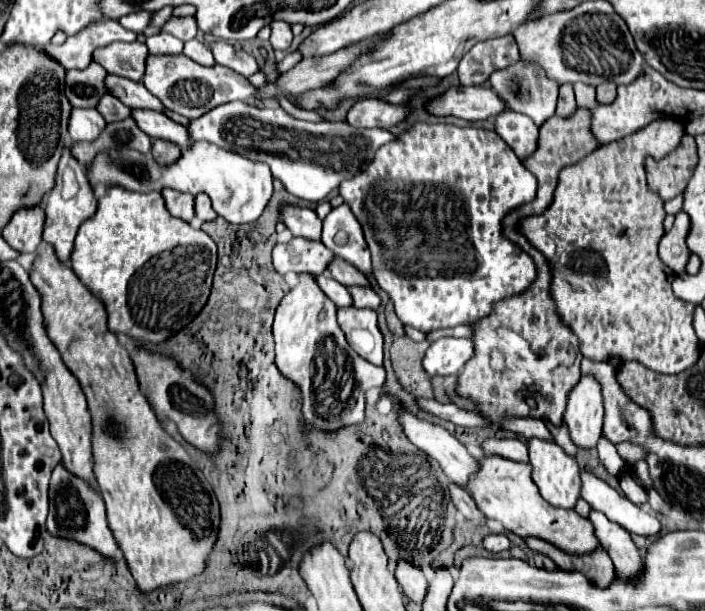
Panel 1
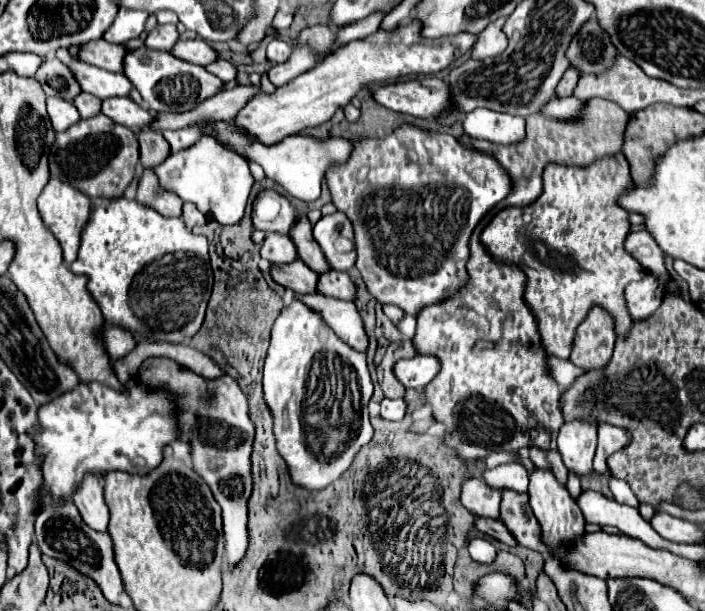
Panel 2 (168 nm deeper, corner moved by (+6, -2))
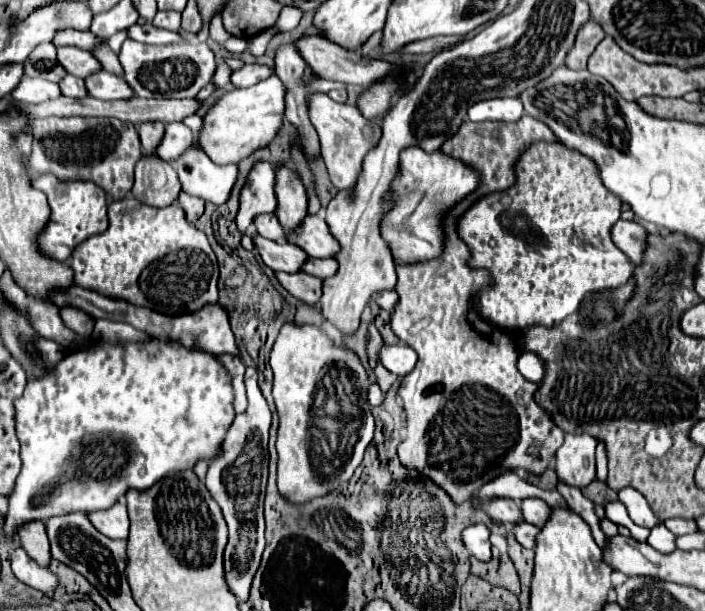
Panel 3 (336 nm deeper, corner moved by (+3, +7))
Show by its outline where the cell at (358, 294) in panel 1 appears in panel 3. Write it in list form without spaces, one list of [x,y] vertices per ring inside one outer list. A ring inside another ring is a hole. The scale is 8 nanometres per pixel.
[[[310,257],[302,269],[304,269],[308,275],[314,275],[314,277],[318,277],[318,279],[324,281],[324,279],[336,275],[336,271],[338,271],[338,261],[336,261],[334,257],[330,257],[330,259],[312,259],[312,257]]]

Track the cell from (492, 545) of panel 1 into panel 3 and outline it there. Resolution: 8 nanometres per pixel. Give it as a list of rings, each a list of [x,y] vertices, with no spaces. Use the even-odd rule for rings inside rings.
[[[470,525],[464,529],[462,541],[478,561],[490,561],[490,529],[486,525]]]

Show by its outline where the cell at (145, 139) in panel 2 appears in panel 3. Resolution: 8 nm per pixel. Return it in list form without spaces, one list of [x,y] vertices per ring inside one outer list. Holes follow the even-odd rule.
[[[142,123],[138,125],[138,135],[146,153],[154,153],[164,135],[164,123]]]

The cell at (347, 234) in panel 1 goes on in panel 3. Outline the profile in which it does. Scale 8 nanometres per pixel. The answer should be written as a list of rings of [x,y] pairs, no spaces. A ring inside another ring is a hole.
[[[308,215],[298,231],[288,233],[288,241],[300,245],[310,257],[334,257],[340,251],[340,243],[320,215]]]

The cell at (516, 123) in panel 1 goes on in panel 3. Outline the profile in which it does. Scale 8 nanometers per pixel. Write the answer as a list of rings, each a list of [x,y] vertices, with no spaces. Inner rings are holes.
[[[488,99],[478,101],[468,109],[470,121],[504,121],[516,123],[524,115],[522,101],[518,99]]]

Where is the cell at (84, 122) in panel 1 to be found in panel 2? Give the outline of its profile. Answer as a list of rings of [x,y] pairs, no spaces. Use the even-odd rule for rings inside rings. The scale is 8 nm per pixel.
[[[55,96],[47,98],[47,114],[49,114],[51,126],[55,128],[55,132],[63,132],[65,128],[69,128],[71,124],[81,120],[77,108],[73,108],[71,102],[59,100]]]

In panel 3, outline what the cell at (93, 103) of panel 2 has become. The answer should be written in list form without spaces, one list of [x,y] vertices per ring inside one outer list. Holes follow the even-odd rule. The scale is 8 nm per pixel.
[[[66,75],[66,79],[62,79],[60,89],[62,89],[62,93],[64,93],[66,97],[76,97],[76,99],[88,97],[84,79],[78,79],[78,77],[72,77],[72,75]]]

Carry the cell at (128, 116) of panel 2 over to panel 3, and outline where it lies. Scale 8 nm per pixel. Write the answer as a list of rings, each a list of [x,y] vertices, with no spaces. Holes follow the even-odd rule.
[[[108,71],[90,75],[90,79],[86,79],[86,89],[92,97],[102,99],[102,101],[116,101],[116,99],[132,99],[134,97],[132,87],[122,77],[112,75]]]

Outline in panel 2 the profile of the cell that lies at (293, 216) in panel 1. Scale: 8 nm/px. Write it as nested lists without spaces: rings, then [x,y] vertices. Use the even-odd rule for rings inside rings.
[[[261,190],[253,202],[251,220],[255,230],[289,234],[291,226],[297,220],[297,210],[279,192]]]

